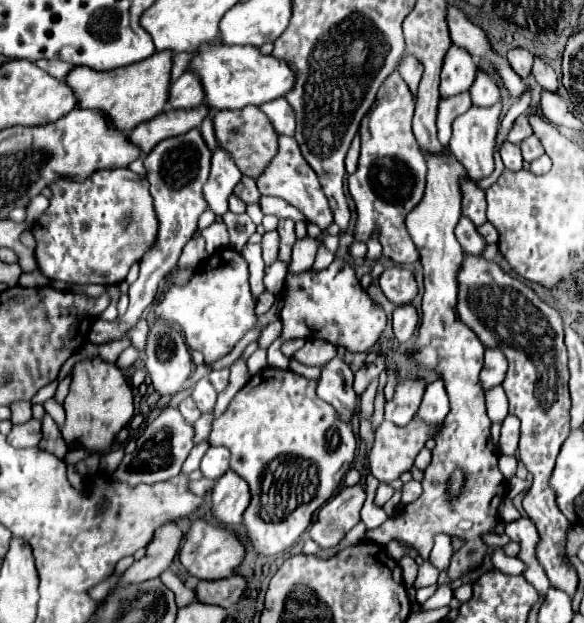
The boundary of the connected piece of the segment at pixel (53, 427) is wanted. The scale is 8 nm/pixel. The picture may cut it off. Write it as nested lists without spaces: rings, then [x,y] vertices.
[[[48,414],[42,420],[42,440],[40,440],[38,448],[46,450],[46,452],[52,452],[58,458],[64,458],[66,452],[68,452],[66,442],[62,442],[62,434],[60,434],[58,424]]]

